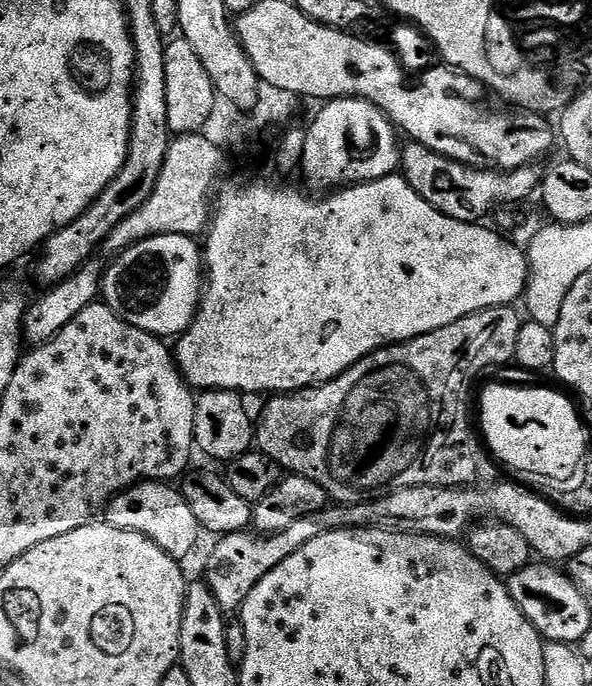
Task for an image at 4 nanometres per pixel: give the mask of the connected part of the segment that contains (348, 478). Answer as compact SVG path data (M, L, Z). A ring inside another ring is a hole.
M505 306L502 308L487 308L486 310L482 310L481 312L475 312L474 314L470 314L466 318L462 318L458 322L454 322L450 326L442 326L442 330L434 330L430 334L426 334L425 336L419 336L418 338L414 338L413 340L406 341L405 344L392 344L388 348L380 348L377 352L371 352L366 358L362 358L355 364L354 366L350 366L350 370L346 370L342 373L338 378L334 378L330 382L326 382L325 384L317 384L314 388L303 388L301 392L285 392L283 394L276 394L271 397L272 400L268 405L265 406L264 409L261 410L260 416L258 412L258 419L254 424L254 440L258 445L259 451L263 452L264 455L270 457L276 464L280 465L281 469L285 473L294 475L294 476L305 476L306 478L310 478L314 482L318 482L323 486L325 490L328 491L329 497L337 504L360 504L366 498L375 498L377 496L384 495L385 492L393 492L394 490L398 490L399 488L409 488L410 486L434 486L435 488L463 488L465 486L472 486L477 483L476 475L480 472L480 448L482 452L482 444L478 439L477 433L474 431L474 424L468 421L468 395L472 392L472 383L476 380L476 375L479 372L484 372L487 370L491 364L504 364L507 360L511 361L513 357L516 355L516 347L518 346L518 330L520 329L522 323L522 316L519 316L516 313L517 309L512 306Z

